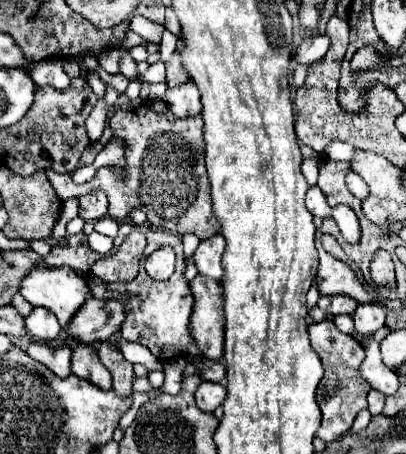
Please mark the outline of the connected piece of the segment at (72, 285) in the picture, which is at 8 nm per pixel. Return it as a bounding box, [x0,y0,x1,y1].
[20,265,92,327]

